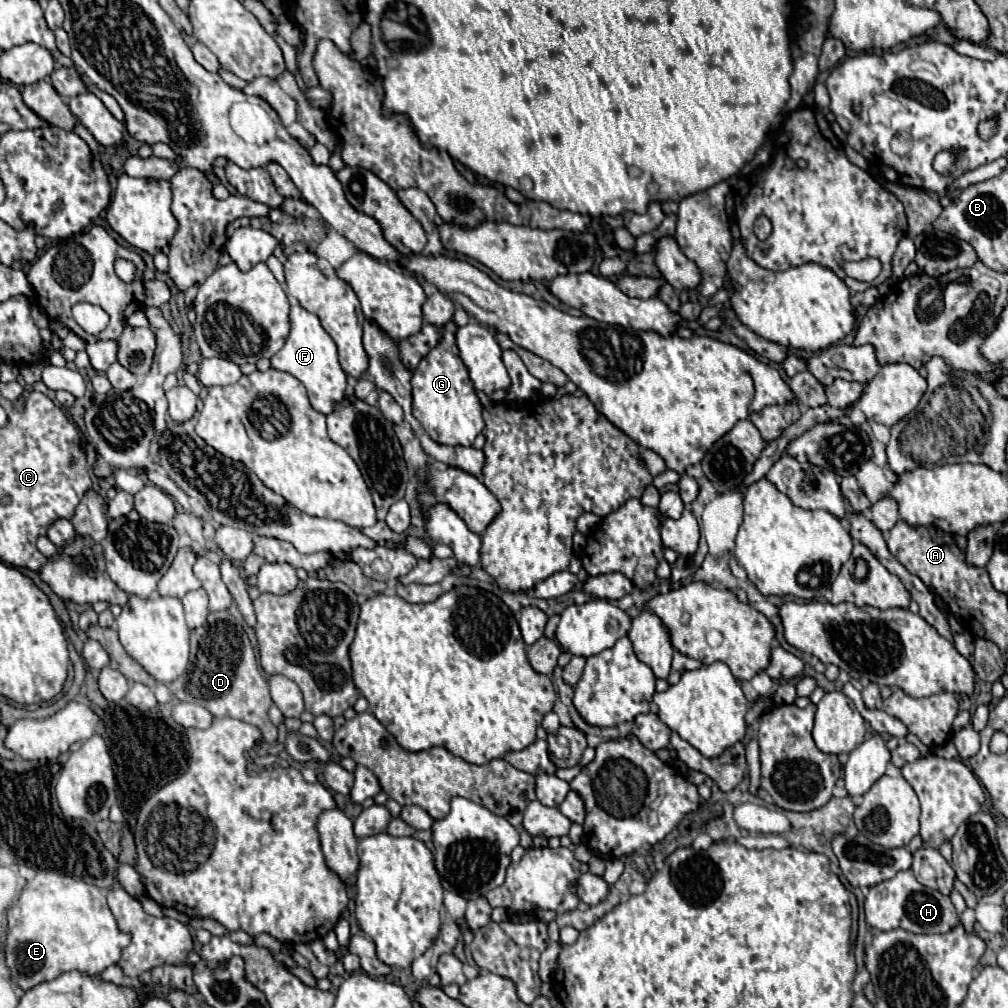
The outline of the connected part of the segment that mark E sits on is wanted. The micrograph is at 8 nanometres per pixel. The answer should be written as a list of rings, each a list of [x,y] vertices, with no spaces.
[[[39,871],[37,877],[23,887],[17,903],[13,903],[7,913],[7,921],[7,967],[11,979],[25,991],[73,969],[99,975],[121,959],[121,951],[131,941],[131,935],[117,927],[105,893],[99,887],[49,871]]]

